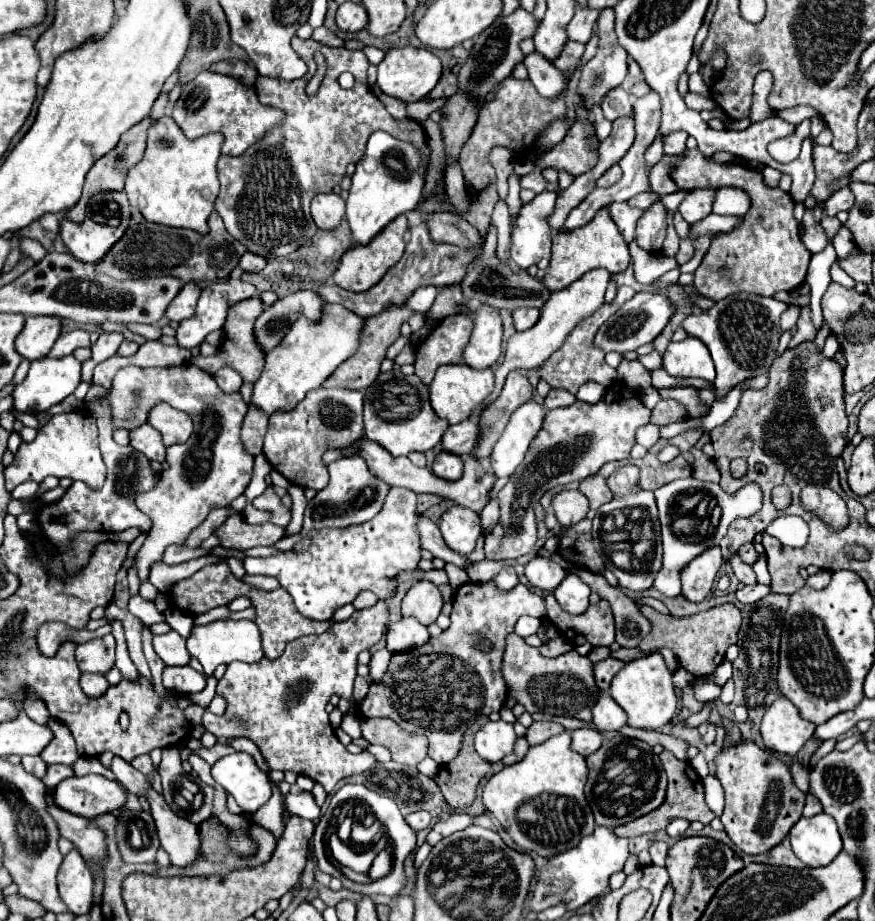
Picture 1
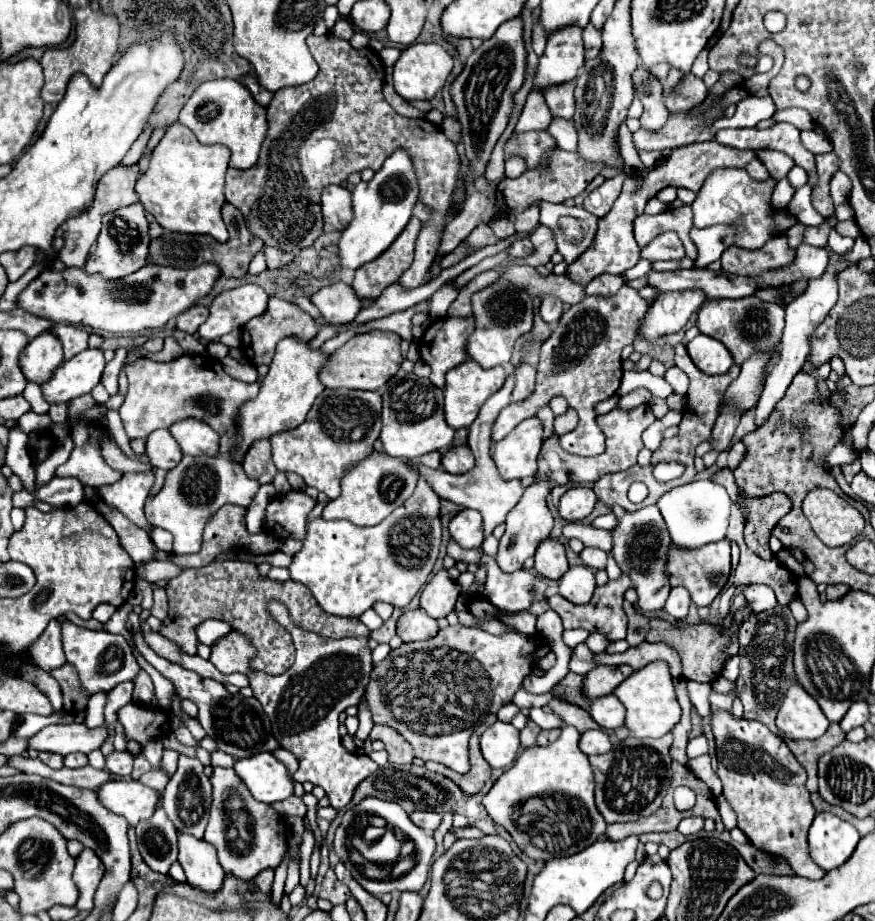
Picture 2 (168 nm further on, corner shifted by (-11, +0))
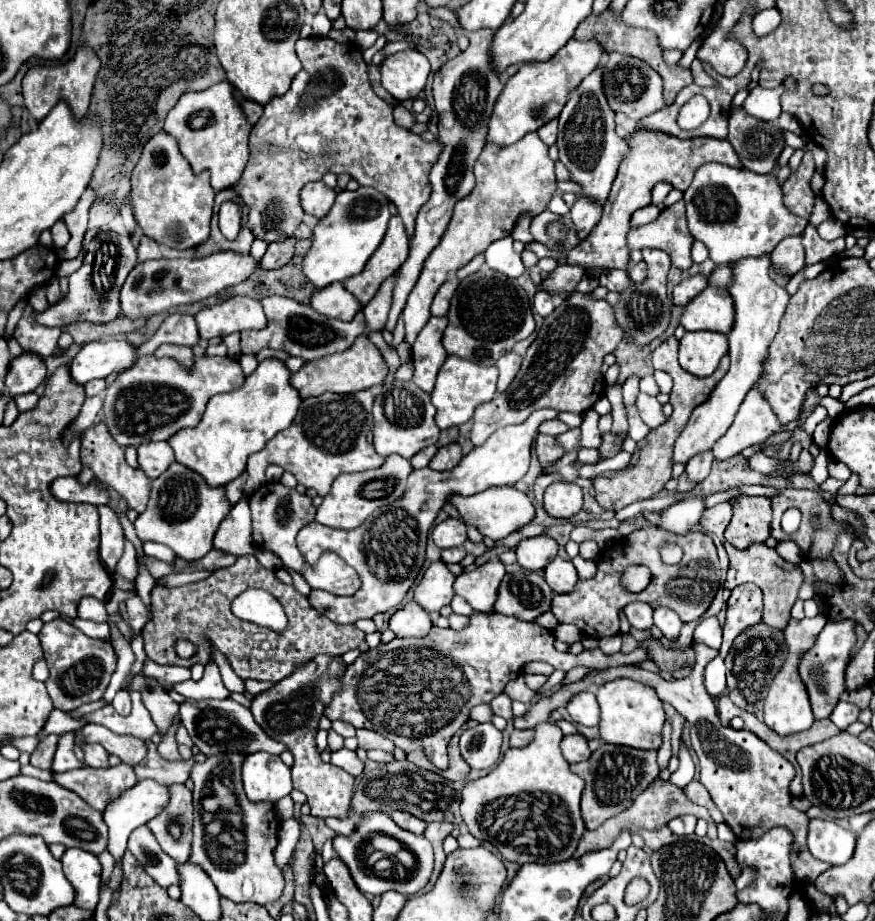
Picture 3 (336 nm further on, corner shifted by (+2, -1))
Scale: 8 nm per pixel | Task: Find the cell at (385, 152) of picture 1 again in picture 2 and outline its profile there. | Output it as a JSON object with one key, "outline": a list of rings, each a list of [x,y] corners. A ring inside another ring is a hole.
{"outline":[[[396,148],[382,164],[380,170],[376,170],[374,178],[370,182],[360,182],[356,184],[356,188],[352,190],[352,208],[354,208],[354,220],[348,224],[348,228],[342,232],[340,238],[340,260],[344,268],[360,268],[362,264],[378,258],[396,238],[398,234],[404,230],[404,226],[408,224],[414,204],[418,202],[418,178],[416,178],[416,170],[414,170],[414,162],[410,160],[410,154],[406,152],[406,148]]]}

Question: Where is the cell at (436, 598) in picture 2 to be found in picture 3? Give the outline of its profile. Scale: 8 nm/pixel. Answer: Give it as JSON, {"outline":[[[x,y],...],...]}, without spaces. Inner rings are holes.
{"outline":[[[435,561],[425,571],[423,579],[415,587],[415,601],[425,611],[439,611],[441,607],[449,605],[453,599],[453,581],[455,575],[449,571],[447,563]]]}

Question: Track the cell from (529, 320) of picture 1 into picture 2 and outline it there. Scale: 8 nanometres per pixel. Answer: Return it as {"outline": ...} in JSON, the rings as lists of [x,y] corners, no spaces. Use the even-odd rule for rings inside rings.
{"outline":[[[544,298],[542,304],[540,304],[540,318],[546,324],[554,326],[560,320],[562,310],[564,310],[564,304],[560,300],[556,300],[556,298]]]}

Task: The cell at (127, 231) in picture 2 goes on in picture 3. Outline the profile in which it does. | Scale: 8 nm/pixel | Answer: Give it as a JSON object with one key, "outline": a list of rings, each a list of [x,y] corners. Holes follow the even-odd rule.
{"outline":[[[115,231],[99,233],[87,247],[83,265],[69,275],[69,293],[57,305],[43,313],[35,313],[37,323],[49,327],[65,327],[75,321],[89,323],[109,323],[121,315],[119,291],[131,269],[137,265],[137,247],[129,235],[119,235]]]}

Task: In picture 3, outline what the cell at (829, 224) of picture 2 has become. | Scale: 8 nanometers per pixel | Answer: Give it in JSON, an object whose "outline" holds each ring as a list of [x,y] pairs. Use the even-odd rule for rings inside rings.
{"outline":[[[787,237],[773,249],[771,253],[771,267],[781,275],[793,277],[805,265],[805,253],[801,245],[801,237]]]}

